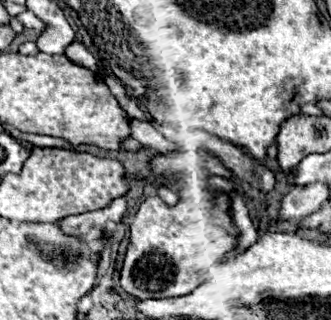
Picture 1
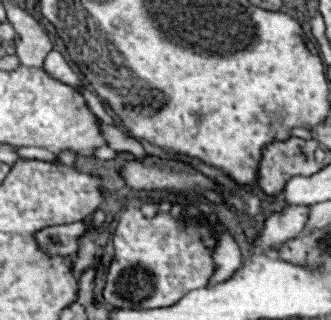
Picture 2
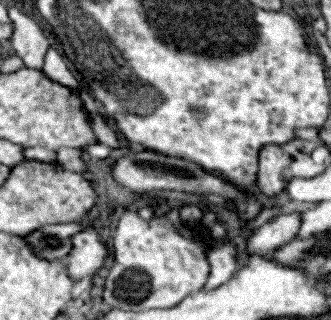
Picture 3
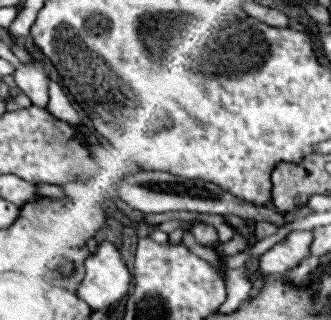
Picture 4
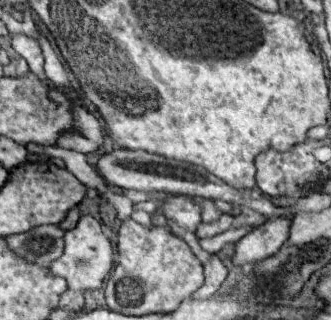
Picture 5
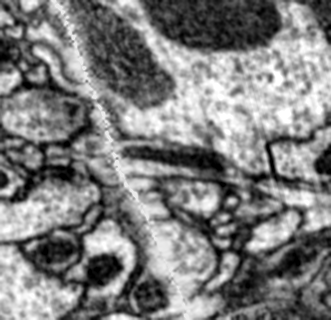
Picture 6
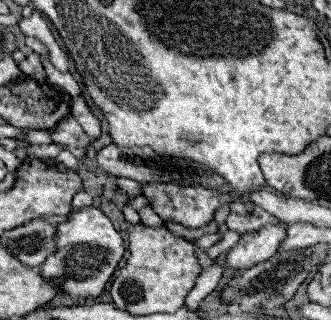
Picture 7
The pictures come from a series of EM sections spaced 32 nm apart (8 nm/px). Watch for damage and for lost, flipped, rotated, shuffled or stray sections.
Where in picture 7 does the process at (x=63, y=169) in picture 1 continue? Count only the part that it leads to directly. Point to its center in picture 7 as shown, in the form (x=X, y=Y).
(x=43, y=188)

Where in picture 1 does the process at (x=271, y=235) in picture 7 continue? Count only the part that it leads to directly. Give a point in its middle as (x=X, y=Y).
(x=303, y=202)

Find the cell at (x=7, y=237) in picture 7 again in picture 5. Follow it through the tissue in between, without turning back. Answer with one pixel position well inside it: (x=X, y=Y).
(x=45, y=245)

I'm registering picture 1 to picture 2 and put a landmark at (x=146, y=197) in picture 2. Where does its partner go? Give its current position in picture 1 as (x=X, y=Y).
(x=165, y=187)

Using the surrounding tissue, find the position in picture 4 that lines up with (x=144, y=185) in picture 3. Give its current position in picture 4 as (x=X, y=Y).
(x=160, y=206)

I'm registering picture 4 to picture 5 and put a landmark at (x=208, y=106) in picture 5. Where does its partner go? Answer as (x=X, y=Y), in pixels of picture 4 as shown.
(x=220, y=124)

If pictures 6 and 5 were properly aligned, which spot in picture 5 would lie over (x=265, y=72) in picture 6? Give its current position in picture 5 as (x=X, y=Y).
(x=251, y=86)

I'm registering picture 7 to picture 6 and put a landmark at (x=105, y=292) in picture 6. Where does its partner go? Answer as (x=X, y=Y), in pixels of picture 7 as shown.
(x=87, y=283)

